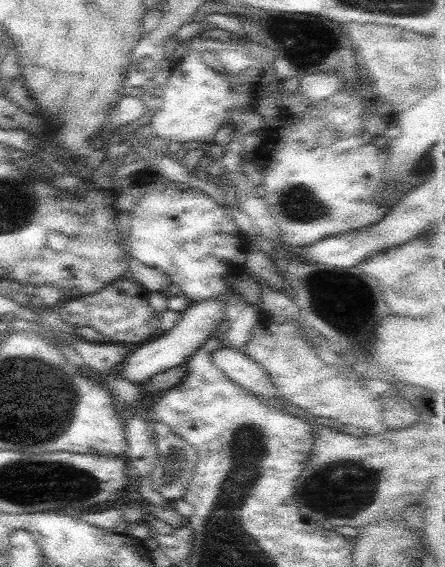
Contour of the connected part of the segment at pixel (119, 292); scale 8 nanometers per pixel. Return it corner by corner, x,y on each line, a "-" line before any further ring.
128,275
118,277
94,294
56,305
56,311
64,321
74,326
89,326
102,336
102,343
142,344
159,333
159,316
154,314
148,302
149,291

